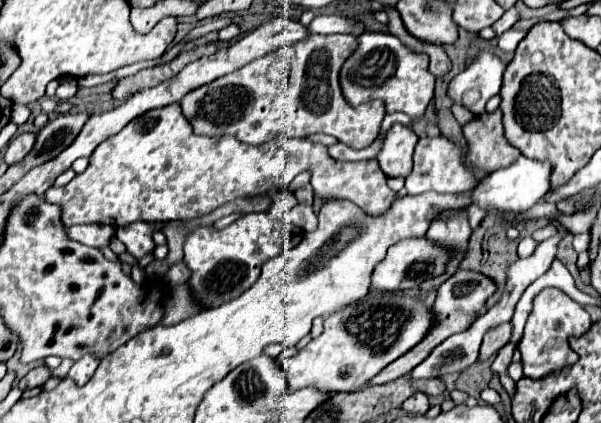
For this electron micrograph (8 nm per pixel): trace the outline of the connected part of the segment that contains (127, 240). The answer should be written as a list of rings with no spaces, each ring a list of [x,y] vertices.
[[[134,222],[134,224],[128,224],[124,228],[118,228],[118,240],[122,240],[126,244],[126,250],[140,260],[146,254],[154,252],[154,246],[156,246],[152,240],[154,232],[156,230],[154,230],[152,222]]]

